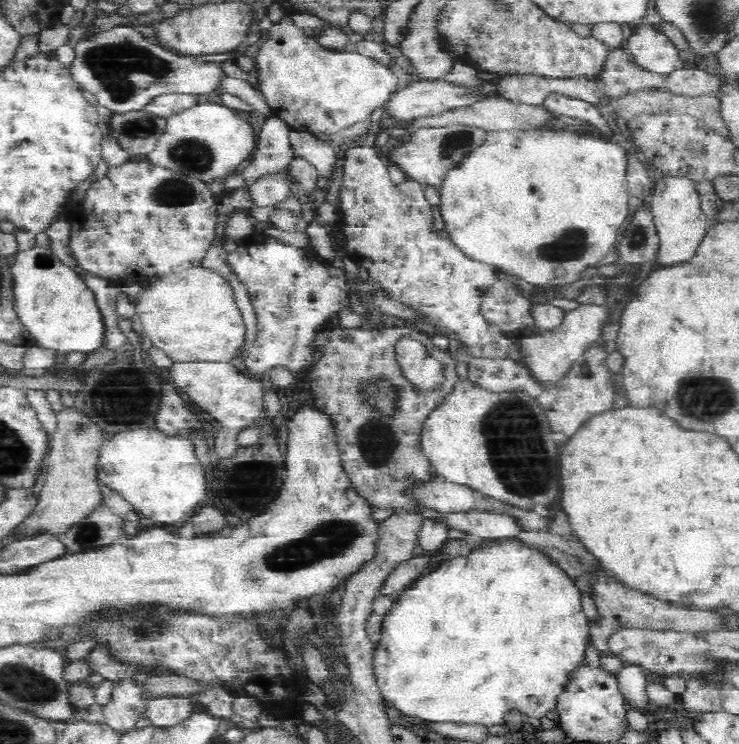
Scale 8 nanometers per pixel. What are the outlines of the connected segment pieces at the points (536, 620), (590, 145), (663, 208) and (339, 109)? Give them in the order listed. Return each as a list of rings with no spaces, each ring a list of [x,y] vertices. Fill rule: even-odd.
[[[517,537],[487,540],[466,556],[443,557],[443,562],[428,574],[421,575],[408,590],[395,599],[395,604],[384,617],[383,639],[375,646],[373,660],[380,692],[388,705],[410,717],[420,717],[426,722],[504,724],[505,712],[520,710],[526,718],[543,719],[546,712],[557,705],[559,696],[566,692],[573,676],[586,666],[586,648],[591,642],[591,622],[582,609],[582,591],[571,576],[561,567],[559,560],[550,552],[538,549],[536,545],[526,545]]]
[[[532,128],[530,130],[510,129],[507,131],[487,131],[484,144],[472,151],[459,167],[448,172],[447,179],[439,192],[441,216],[445,222],[444,230],[451,236],[456,246],[468,256],[480,260],[485,264],[497,268],[499,271],[520,276],[530,284],[540,286],[561,286],[571,284],[581,279],[582,272],[603,259],[612,244],[616,243],[620,228],[630,219],[628,211],[628,189],[626,186],[626,155],[625,149],[618,144],[604,142],[594,136],[586,136],[582,132],[568,132],[568,130],[548,130],[548,128]]]
[[[664,174],[653,183],[651,195],[650,208],[661,240],[655,262],[662,266],[682,263],[692,258],[709,224],[701,209],[697,182],[687,176]]]
[[[290,16],[274,23],[268,30],[269,39],[259,48],[255,66],[260,77],[260,88],[272,115],[283,120],[291,130],[310,134],[335,135],[356,123],[370,118],[375,109],[383,108],[398,91],[397,76],[378,61],[362,56],[353,47],[332,49],[322,46],[318,39],[307,37],[302,29],[292,25]]]

